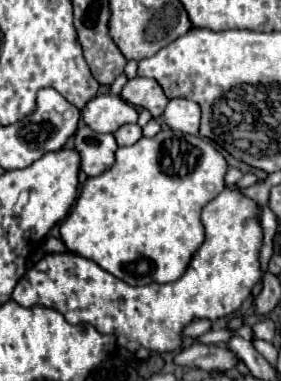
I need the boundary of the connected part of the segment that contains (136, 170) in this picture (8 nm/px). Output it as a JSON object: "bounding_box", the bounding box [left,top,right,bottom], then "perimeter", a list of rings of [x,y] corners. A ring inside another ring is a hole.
{"bounding_box":[60,131,226,287],"perimeter":[[[160,131],[156,137],[142,137],[130,147],[118,147],[114,165],[98,177],[88,177],[80,189],[76,207],[60,225],[60,237],[70,253],[94,261],[116,279],[138,287],[150,281],[176,281],[188,267],[194,251],[204,241],[200,211],[206,203],[224,191],[226,159],[222,153],[204,141],[182,131]]]}

